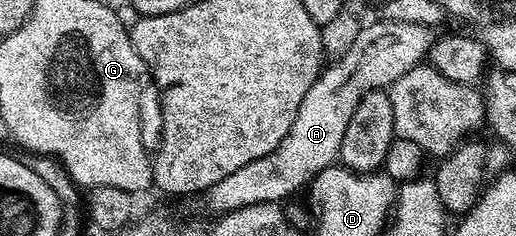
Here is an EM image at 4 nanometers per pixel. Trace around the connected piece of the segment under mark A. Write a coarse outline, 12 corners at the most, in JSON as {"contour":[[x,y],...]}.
{"contour":[[367,22],[268,157],[204,192],[221,217],[335,166],[360,97],[429,56],[424,24]]}

